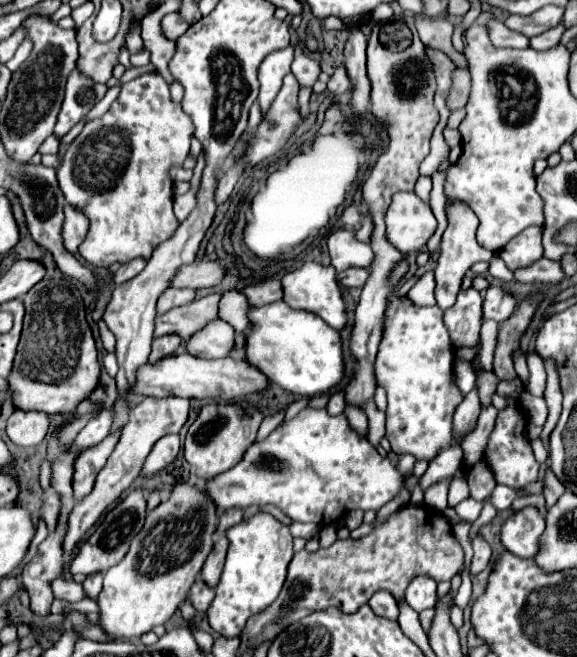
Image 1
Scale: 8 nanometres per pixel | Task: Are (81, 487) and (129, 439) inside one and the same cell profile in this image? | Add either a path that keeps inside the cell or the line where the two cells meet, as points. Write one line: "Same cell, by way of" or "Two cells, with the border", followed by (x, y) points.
Two cells, with the border (77, 501), (84, 499), (92, 491), (97, 473), (106, 465), (110, 454), (112, 454), (113, 449), (116, 447), (119, 433)

